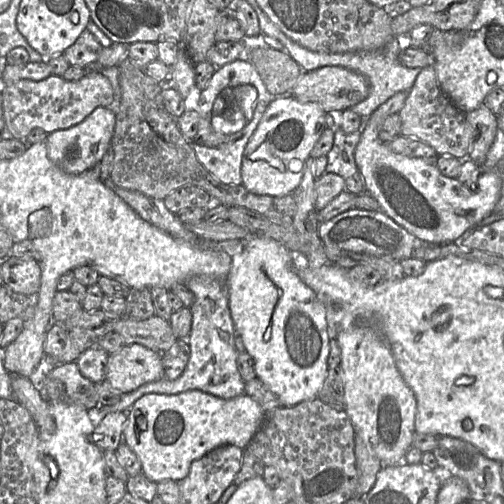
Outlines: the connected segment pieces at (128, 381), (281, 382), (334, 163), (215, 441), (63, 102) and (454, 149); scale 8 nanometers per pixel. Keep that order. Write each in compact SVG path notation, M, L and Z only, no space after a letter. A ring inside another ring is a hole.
M140 344L125 345L110 354L105 380L122 394L165 377L162 356Z
M251 236L244 240L243 250L232 257L224 283L235 335L240 336L253 359L256 377L278 397L283 407L316 399L328 373L330 338L325 307L299 277L294 268L294 254L277 240Z
M339 126L334 129L333 146L326 155L325 171L347 179L358 171L354 152L361 138L361 130L346 134Z
M199 390L180 394L146 394L130 409L123 442L137 455L142 474L150 481L156 484L165 480L180 482L188 476L192 462L210 451L223 445L234 445L244 450L261 426L265 414L260 404L246 393L232 399L222 399Z
M101 72L85 75L78 81L68 81L61 76L51 75L41 81L28 79L19 80L3 89L3 112L6 131L15 139L26 141L33 129L42 129L48 134L58 130L68 129L81 123L97 107L108 107L114 99L114 92L109 79Z
M432 64L421 69L398 115L403 136L426 143L438 156L453 156L459 160L468 157L471 127L466 121L465 113L458 109L440 89Z

